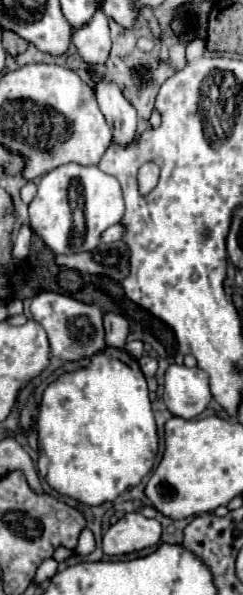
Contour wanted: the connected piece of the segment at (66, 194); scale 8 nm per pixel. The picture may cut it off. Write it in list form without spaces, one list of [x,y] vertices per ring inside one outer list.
[[[67,163],[43,175],[37,185],[37,195],[29,205],[29,221],[33,231],[59,255],[95,249],[101,243],[101,233],[123,219],[119,181],[99,167]]]

